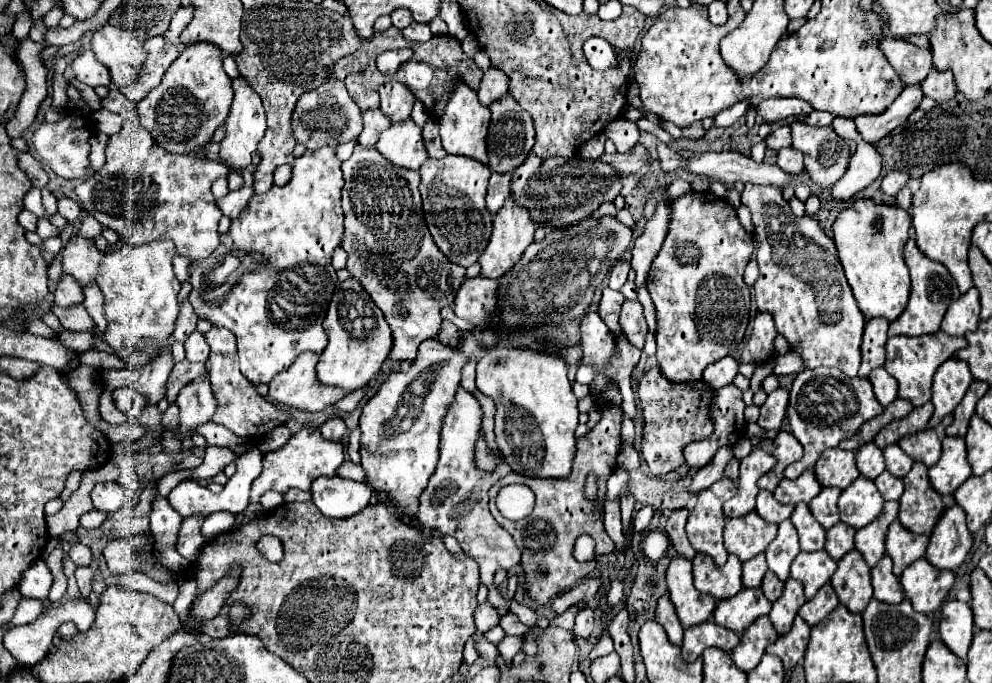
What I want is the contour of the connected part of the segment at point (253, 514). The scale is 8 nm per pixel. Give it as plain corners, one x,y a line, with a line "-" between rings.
303,427
283,447
279,447
277,451
265,453
265,457
263,457
263,471
261,471
259,479
255,479
255,483
251,485
250,503
245,511
236,516
234,527
242,526
265,514
265,510
259,502
261,495
265,491
285,493
291,487
297,487
301,491
309,491
311,483
317,477
321,477
321,475
323,477
333,477
341,463
343,463
343,445
341,443
323,439
319,429

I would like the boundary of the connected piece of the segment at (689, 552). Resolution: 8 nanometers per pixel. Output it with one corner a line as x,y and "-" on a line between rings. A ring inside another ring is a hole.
685,507
675,509
675,511
669,515
669,519
667,519
665,531
667,531
673,547
677,549
677,553
679,553
681,557
685,557
685,559
693,559
693,557
695,557
695,549
691,547
691,543
689,543
689,539
687,539
687,535
685,535
687,515
689,515
689,511
687,511

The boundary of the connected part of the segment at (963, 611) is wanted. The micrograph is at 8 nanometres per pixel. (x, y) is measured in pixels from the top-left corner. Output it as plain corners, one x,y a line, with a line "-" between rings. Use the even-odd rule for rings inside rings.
947,601
941,607
941,623
939,623
941,641
961,659
967,657
973,637
973,611
969,603
963,601

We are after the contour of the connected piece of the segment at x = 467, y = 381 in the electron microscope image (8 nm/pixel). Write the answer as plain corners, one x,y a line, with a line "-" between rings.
475,359
473,361
469,361
465,367
463,367
463,379
461,379
461,387
465,389
465,391
475,391
477,387
475,387

